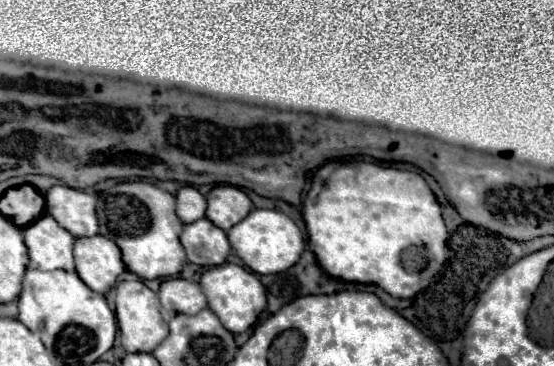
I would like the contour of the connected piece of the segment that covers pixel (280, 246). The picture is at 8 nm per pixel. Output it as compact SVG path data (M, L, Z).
M253 209L249 213L249 217L245 217L233 229L229 229L227 237L229 237L229 243L235 249L235 253L243 259L243 263L259 275L287 271L289 267L293 267L299 261L299 257L305 249L299 227L293 223L291 217L287 217L285 213L275 211L275 209Z

